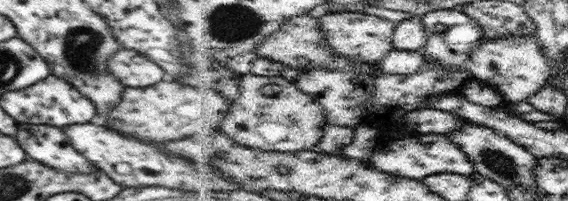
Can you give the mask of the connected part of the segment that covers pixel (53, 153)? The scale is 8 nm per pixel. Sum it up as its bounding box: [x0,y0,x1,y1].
[18,123,96,173]

